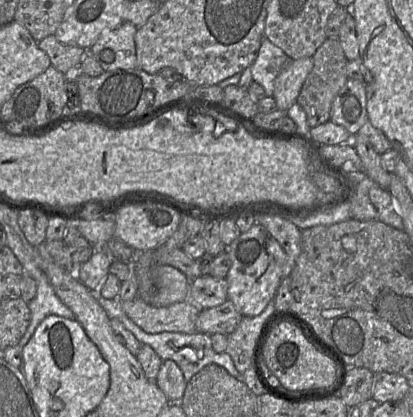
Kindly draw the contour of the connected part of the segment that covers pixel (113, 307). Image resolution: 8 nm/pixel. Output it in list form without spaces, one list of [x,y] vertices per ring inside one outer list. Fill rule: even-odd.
[[[98,295],[96,296],[96,298],[102,309],[108,315],[108,317],[119,320],[141,344],[149,345],[163,361],[174,361],[181,369],[186,382],[188,382],[193,375],[195,375],[208,364],[217,364],[223,367],[231,376],[233,376],[237,380],[243,381],[243,375],[237,371],[231,357],[226,352],[216,353],[213,350],[210,335],[199,332],[195,332],[193,334],[177,332],[162,332],[157,334],[146,333],[132,320],[130,320],[123,312],[121,307],[121,301],[119,301],[119,299],[107,299]],[[197,351],[203,352],[202,358],[197,358]]]

